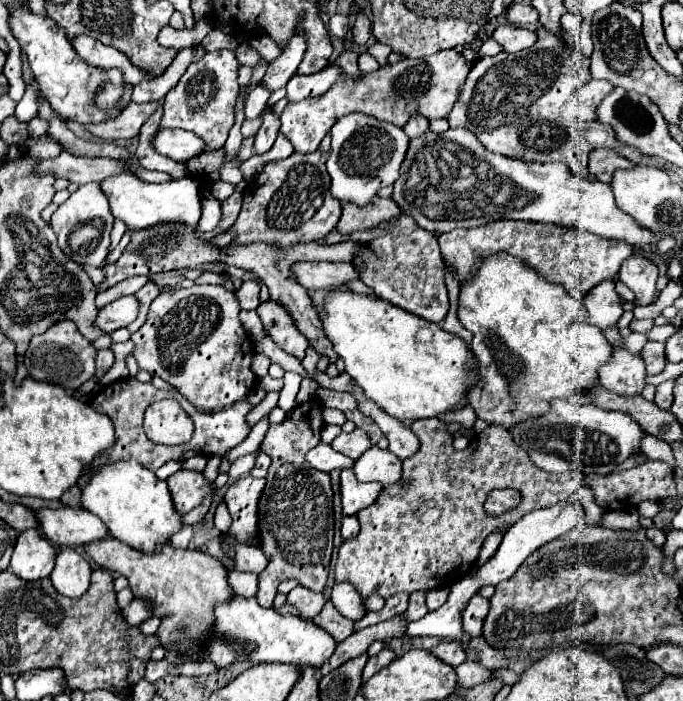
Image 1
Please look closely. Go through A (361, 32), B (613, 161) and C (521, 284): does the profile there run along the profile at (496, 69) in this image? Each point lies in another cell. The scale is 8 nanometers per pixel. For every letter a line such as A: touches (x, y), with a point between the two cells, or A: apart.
A: apart
B: touches (592, 150)
C: apart

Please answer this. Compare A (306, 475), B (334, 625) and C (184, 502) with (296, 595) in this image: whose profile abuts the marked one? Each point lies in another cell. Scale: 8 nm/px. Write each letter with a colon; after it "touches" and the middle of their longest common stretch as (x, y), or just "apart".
A: touches (314, 590)
B: touches (320, 610)
C: apart

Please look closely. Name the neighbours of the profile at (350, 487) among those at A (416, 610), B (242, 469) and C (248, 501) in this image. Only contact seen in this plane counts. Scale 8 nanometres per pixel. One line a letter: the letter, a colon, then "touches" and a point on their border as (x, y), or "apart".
A: apart
B: apart
C: apart

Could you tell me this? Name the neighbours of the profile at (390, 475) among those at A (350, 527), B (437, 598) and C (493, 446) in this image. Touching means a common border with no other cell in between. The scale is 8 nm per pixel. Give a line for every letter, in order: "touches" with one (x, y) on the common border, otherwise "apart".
A: apart
B: apart
C: touches (400, 476)

